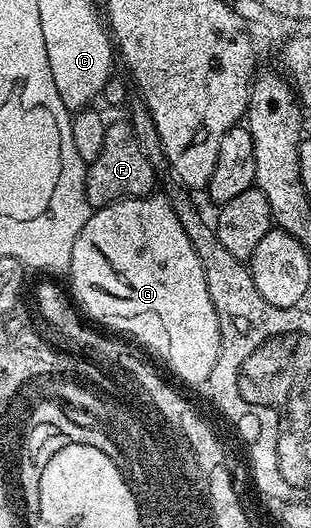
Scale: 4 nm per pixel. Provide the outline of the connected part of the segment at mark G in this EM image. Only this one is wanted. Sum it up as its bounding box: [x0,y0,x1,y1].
[70,194,221,385]

